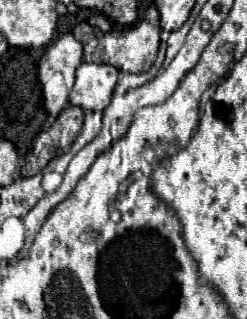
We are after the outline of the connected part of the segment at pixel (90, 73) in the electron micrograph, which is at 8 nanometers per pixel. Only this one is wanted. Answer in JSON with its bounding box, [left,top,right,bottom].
[70,62,118,112]

